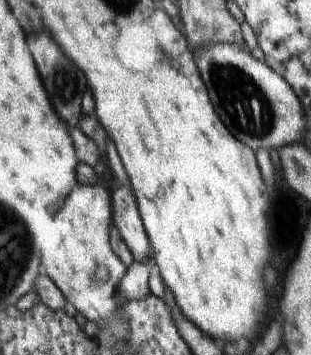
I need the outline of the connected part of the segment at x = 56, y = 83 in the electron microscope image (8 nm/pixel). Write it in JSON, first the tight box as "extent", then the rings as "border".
{"extent":[28,31,86,125],"border":[[[38,31],[38,33],[28,33],[28,47],[32,51],[32,57],[38,65],[38,71],[44,71],[40,73],[42,75],[42,83],[50,95],[50,103],[54,103],[54,109],[58,111],[58,115],[70,125],[78,125],[78,119],[80,119],[80,111],[82,111],[82,95],[84,95],[84,89],[86,89],[86,77],[82,73],[74,73],[78,67],[66,59],[62,55],[62,51],[54,45],[56,41],[44,33],[44,31]]]}

